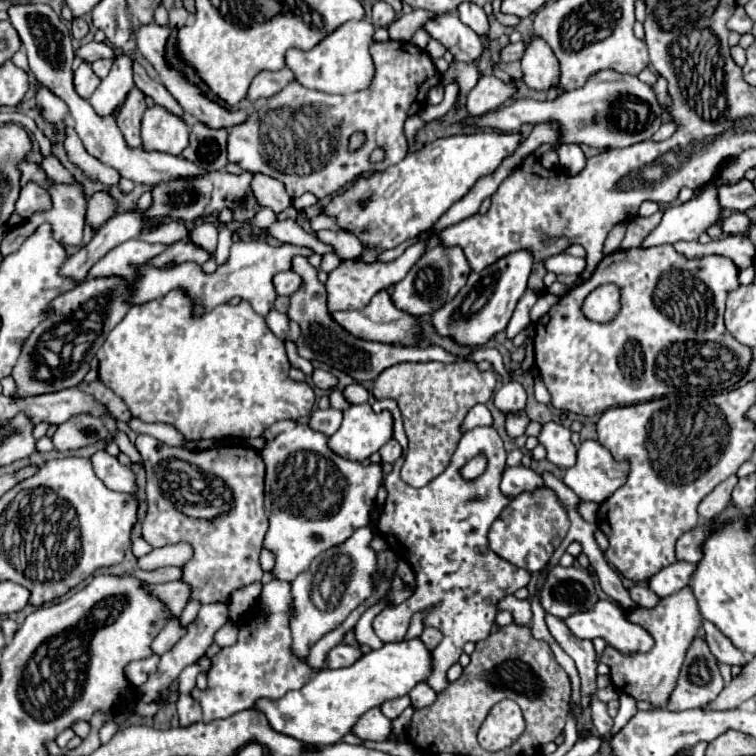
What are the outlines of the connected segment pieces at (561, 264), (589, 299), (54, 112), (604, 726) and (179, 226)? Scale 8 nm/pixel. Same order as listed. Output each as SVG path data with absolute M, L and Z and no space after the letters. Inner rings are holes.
M567 253L553 255L545 261L545 269L553 273L563 273L563 275L579 275L585 269L585 259L583 257L573 257Z
M611 283L593 289L585 297L585 303L581 305L583 315L597 323L609 323L609 319L613 319L613 315L617 315L619 309L621 309L621 297L617 285Z
M37 85L35 99L37 99L37 107L41 109L41 115L45 117L45 121L59 123L59 121L67 119L67 115L69 115L67 105L59 97L55 97L47 87Z
M593 701L591 719L599 735L604 736L613 729L613 719L607 713L607 705L603 701Z
M165 221L157 229L147 231L147 233L141 233L139 239L145 239L147 243L163 243L163 245L169 245L169 243L173 243L177 239L185 239L187 235L189 233L187 233L183 221Z

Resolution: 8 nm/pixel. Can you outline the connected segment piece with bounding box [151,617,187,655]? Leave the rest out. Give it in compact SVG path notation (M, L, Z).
M179 617L177 619L169 619L167 625L159 631L159 635L153 639L153 645L151 645L153 653L163 655L163 653L171 651L173 645L181 639L181 635L185 635L185 631L187 631L187 627L181 625Z

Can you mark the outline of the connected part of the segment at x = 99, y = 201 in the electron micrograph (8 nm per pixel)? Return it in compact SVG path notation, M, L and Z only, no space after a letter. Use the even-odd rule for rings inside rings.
M95 193L87 205L87 221L93 229L101 227L105 221L109 221L115 215L115 201L107 193Z

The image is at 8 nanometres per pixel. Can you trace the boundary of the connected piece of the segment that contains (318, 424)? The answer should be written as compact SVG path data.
M329 407L325 411L317 409L317 411L311 413L309 427L315 429L315 431L321 431L325 435L333 435L339 429L341 419L343 419L343 413L339 409L333 409L333 407Z

